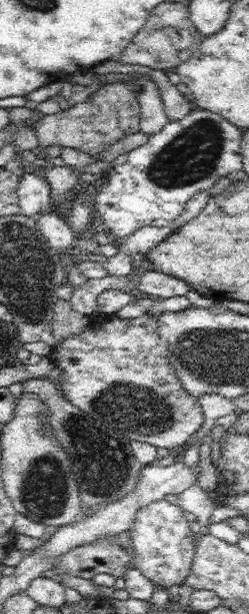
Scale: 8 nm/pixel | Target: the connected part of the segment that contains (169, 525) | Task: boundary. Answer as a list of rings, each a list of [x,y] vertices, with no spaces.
[[[161,499],[140,509],[131,524],[129,535],[134,550],[132,562],[156,588],[162,586],[169,589],[175,584],[182,585],[191,572],[195,556],[194,533],[185,517],[184,511],[179,506]]]

